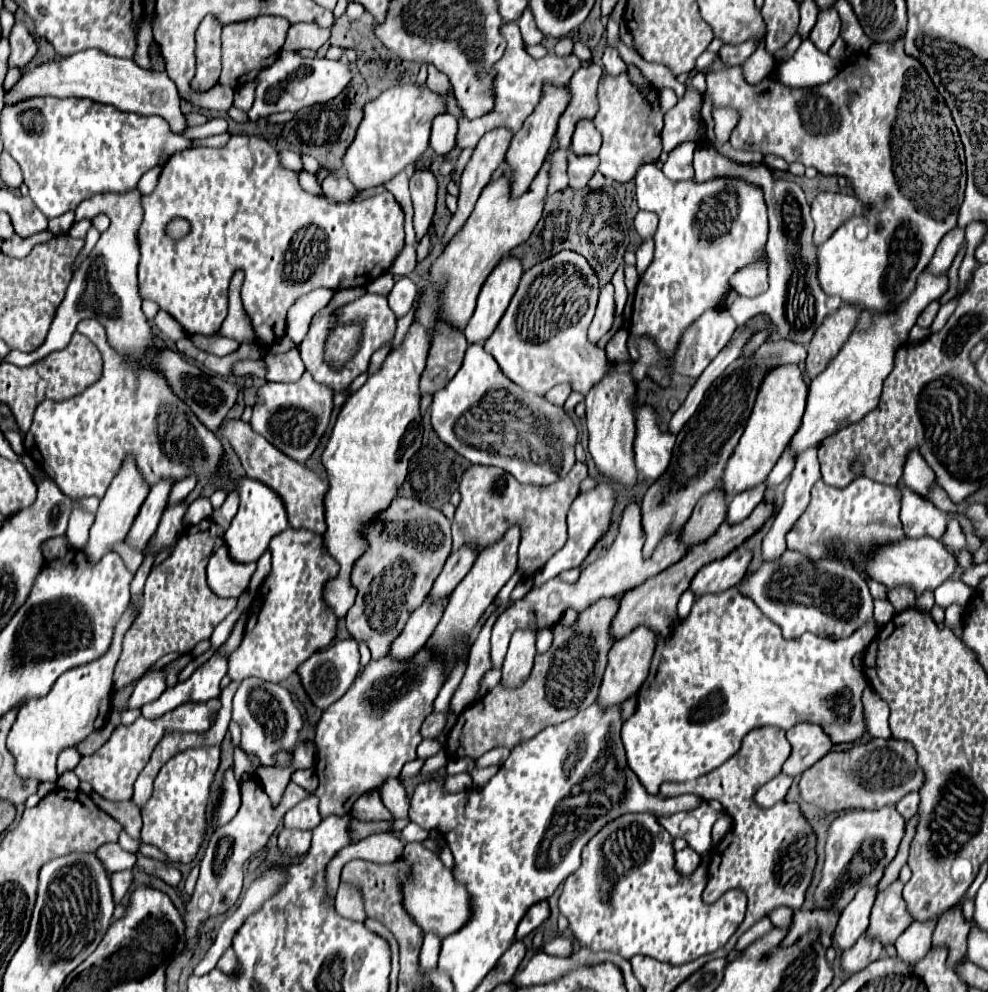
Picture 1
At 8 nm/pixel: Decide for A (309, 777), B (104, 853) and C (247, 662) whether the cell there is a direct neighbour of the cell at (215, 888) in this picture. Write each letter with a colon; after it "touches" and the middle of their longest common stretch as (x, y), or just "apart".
A: touches (300, 786)
B: apart
C: apart

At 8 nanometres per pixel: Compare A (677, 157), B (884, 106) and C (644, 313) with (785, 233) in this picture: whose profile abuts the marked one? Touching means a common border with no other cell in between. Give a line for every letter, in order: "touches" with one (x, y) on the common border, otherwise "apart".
A: touches (693, 161)
B: touches (817, 272)
C: touches (752, 185)

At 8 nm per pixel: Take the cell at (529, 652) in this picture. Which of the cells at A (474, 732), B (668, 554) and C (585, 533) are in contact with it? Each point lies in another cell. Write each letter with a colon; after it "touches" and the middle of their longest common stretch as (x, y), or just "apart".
A: touches (524, 680)
B: touches (509, 641)
C: apart

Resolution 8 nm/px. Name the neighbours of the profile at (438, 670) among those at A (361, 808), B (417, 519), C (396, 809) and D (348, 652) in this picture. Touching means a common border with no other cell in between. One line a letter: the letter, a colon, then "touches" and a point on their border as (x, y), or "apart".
A: touches (359, 797)
B: touches (380, 658)
C: touches (386, 779)
D: touches (345, 691)

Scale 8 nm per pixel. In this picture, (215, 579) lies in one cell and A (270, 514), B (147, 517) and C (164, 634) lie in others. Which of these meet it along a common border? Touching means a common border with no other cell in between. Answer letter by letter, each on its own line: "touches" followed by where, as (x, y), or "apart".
A: touches (234, 560)
B: apart
C: touches (207, 581)

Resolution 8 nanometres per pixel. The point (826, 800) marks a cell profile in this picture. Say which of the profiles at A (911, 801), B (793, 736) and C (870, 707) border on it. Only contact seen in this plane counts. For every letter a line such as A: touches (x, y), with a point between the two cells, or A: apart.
A: touches (905, 795)
B: touches (814, 764)
C: touches (882, 738)

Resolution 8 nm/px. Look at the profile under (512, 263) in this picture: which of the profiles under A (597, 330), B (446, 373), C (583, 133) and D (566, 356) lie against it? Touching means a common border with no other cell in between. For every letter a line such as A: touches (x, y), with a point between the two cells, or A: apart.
A: apart
B: touches (465, 337)
C: apart
D: touches (506, 308)

